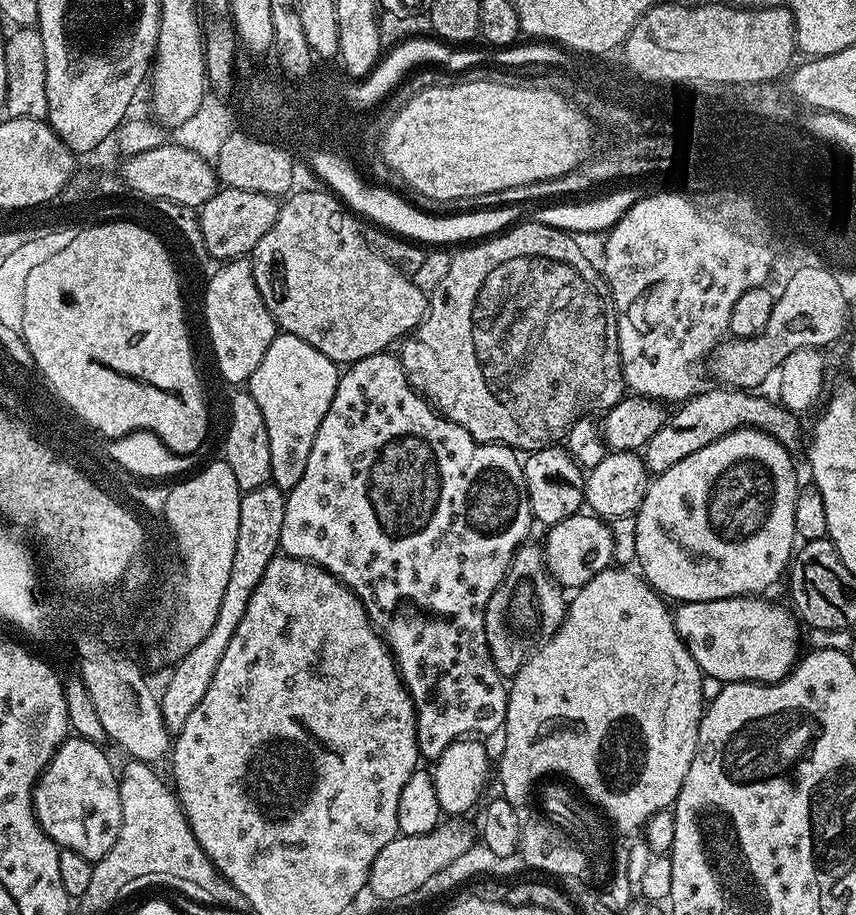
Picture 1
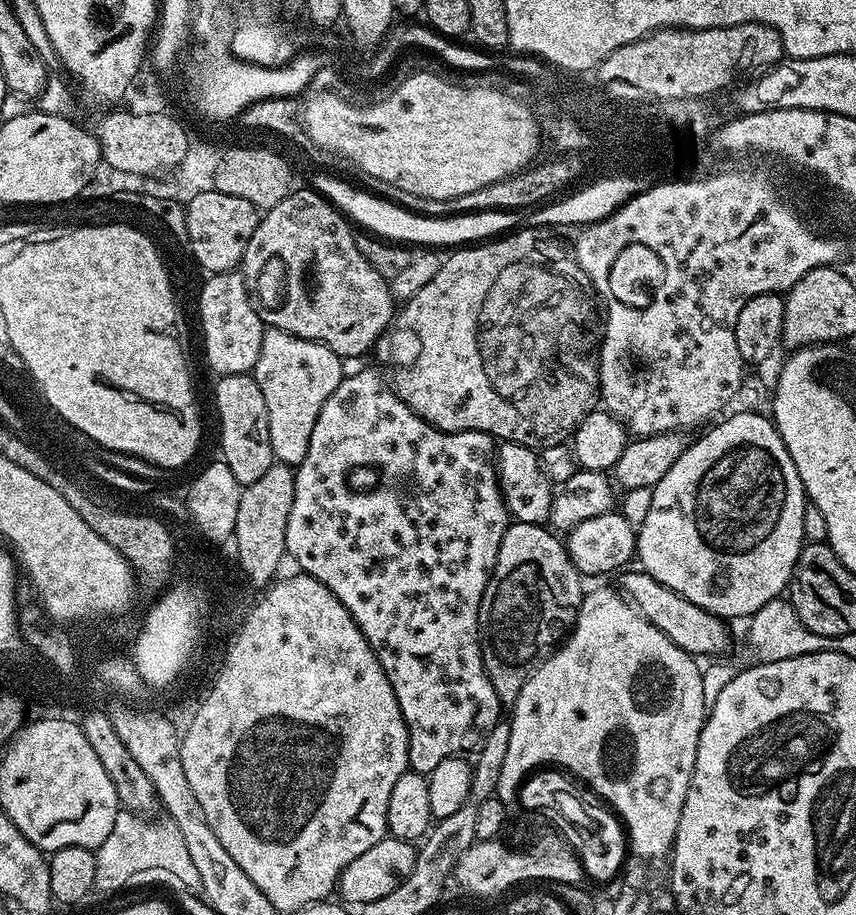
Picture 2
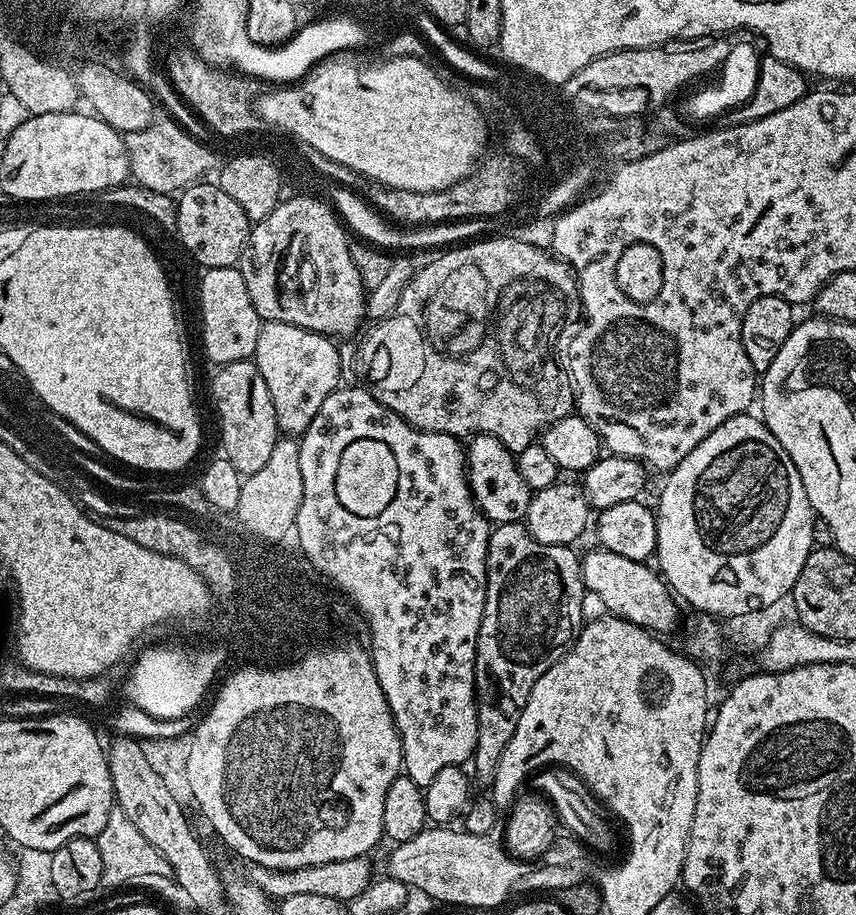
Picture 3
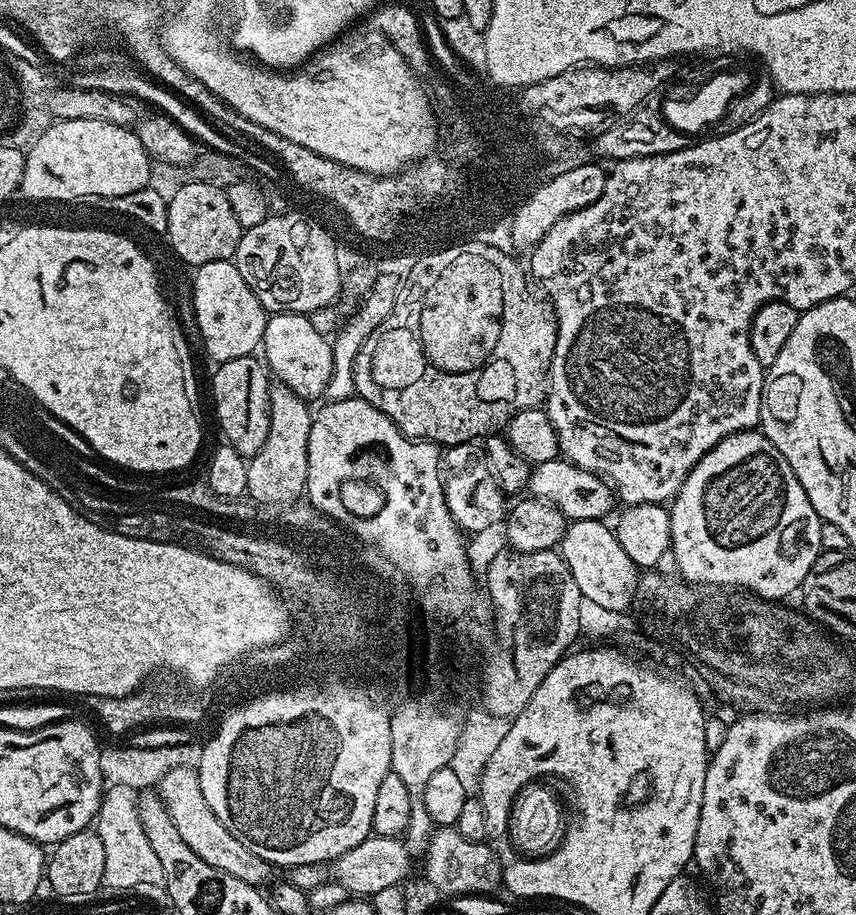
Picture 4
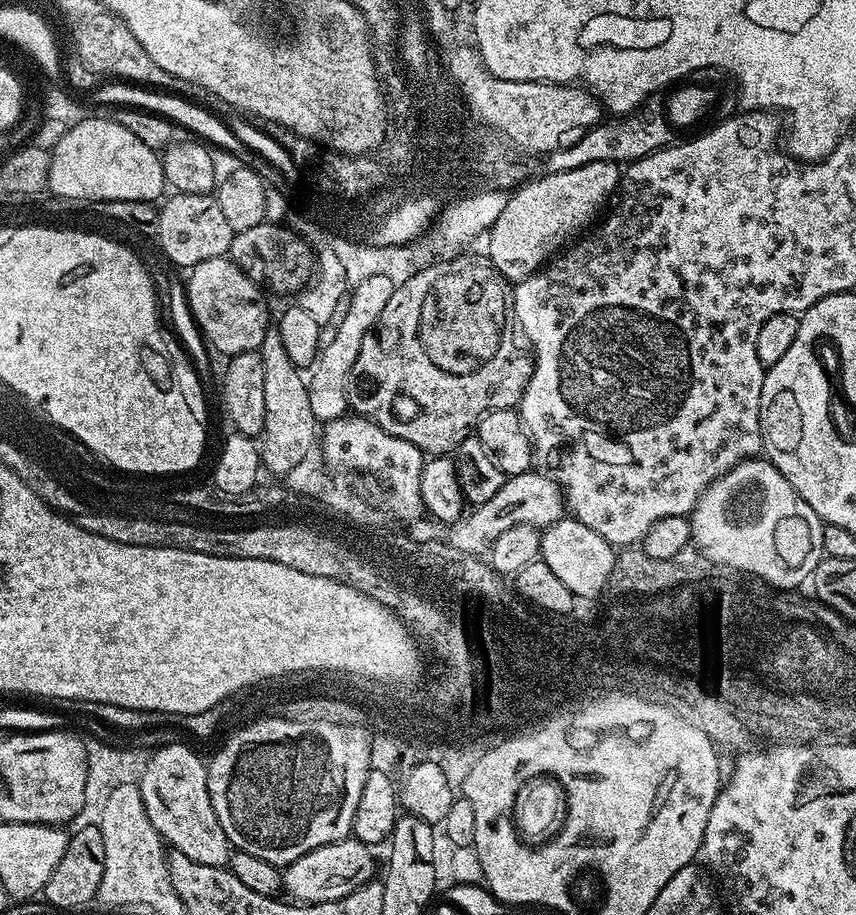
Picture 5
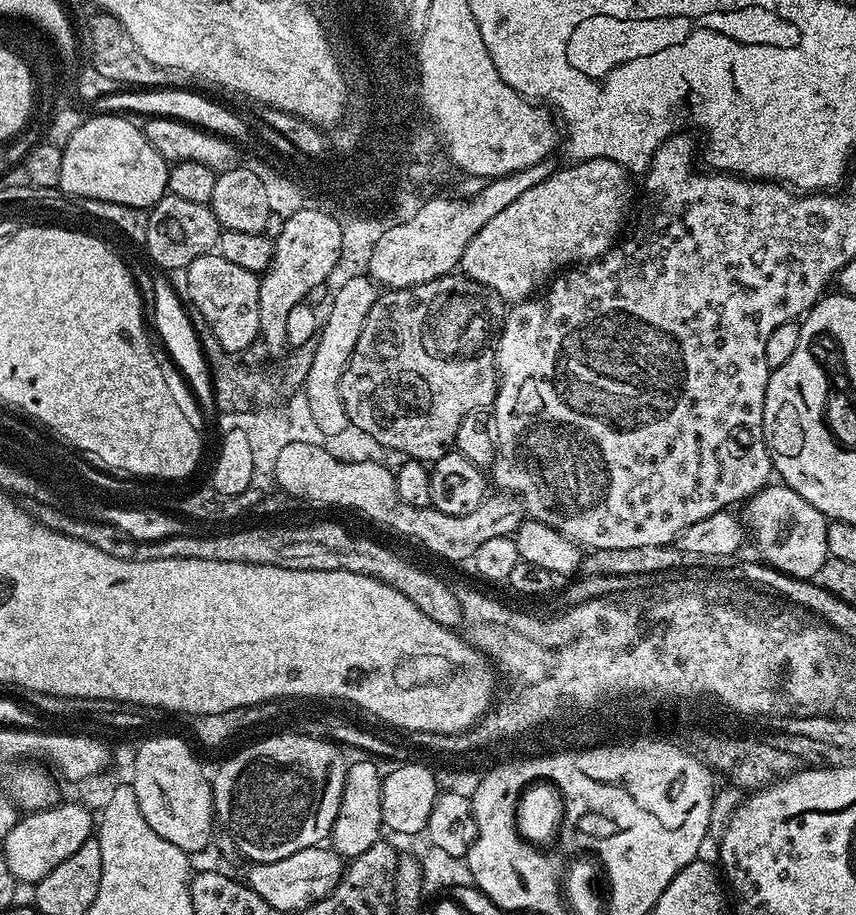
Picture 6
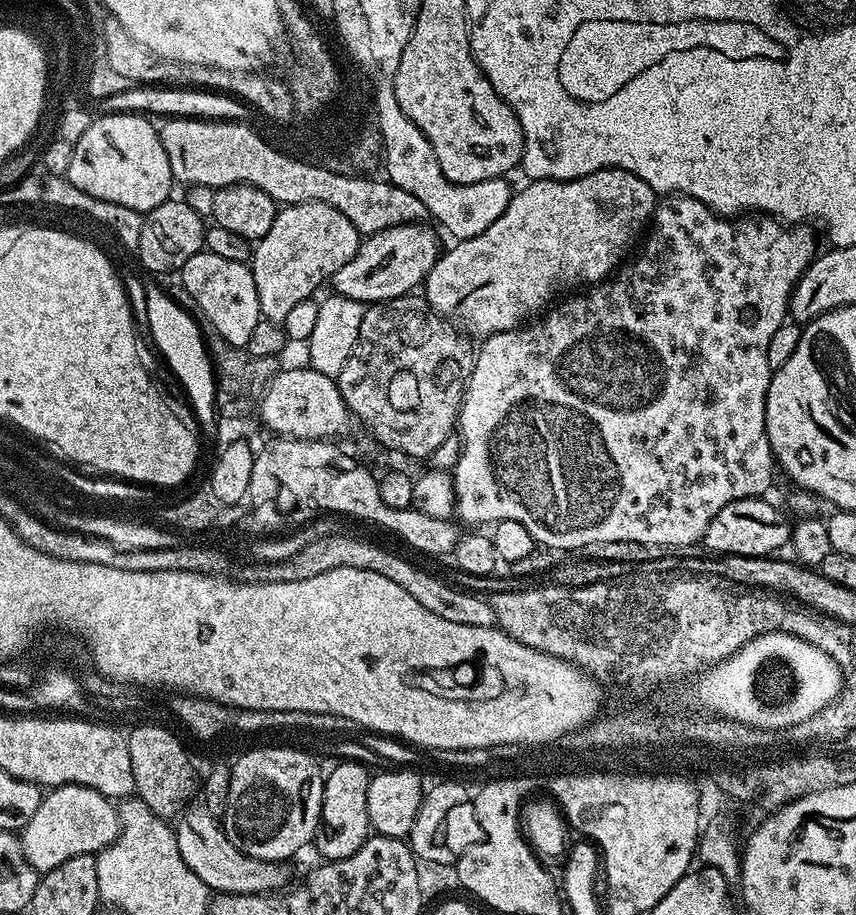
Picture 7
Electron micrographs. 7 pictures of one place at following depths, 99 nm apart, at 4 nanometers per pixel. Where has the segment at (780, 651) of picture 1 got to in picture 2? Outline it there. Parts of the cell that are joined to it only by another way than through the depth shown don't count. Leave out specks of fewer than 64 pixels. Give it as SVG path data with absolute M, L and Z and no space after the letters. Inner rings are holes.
M628 570L623 573L619 587L623 595L642 613L648 621L662 634L666 634L682 650L692 653L693 657L700 656L715 657L715 652L720 652L728 644L728 632L724 629L725 621L713 612L702 610L702 606L694 606L682 594L667 588L662 582L658 582L651 574L643 570Z

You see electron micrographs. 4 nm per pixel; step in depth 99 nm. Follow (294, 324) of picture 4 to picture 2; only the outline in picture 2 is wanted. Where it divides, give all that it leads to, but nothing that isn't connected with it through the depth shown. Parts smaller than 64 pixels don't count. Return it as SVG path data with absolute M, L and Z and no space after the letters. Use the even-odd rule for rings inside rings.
M268 328L262 338L262 350L254 375L262 398L266 398L266 414L270 422L270 446L279 463L299 466L310 450L310 434L314 434L314 422L326 406L326 398L338 390L346 375L341 357L317 340L298 338L277 328Z

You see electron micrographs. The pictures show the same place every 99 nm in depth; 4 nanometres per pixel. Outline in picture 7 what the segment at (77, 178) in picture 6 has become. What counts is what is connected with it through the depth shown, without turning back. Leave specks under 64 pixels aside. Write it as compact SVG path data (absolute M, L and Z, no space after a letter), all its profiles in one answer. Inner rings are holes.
M100 114L72 145L67 180L102 202L146 213L173 195L170 161L160 141L157 125L144 114Z

